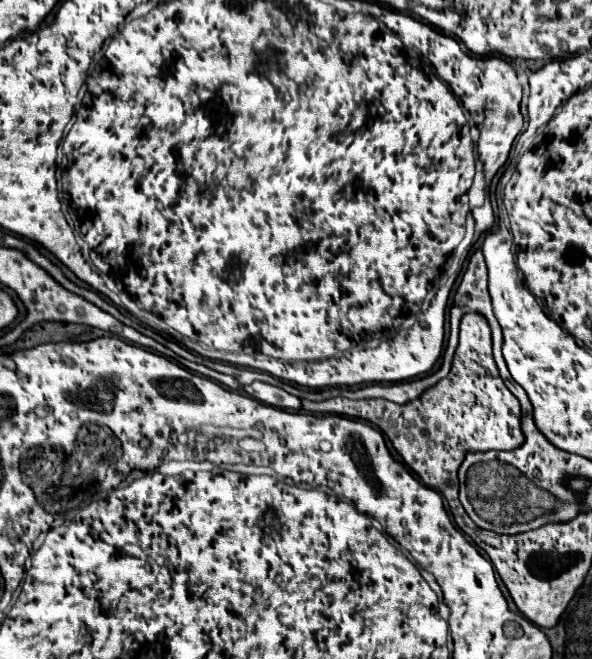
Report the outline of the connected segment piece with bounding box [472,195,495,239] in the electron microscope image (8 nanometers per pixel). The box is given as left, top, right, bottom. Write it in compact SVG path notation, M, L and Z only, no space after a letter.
M487 195L482 207L472 209L472 217L474 217L475 221L475 239L480 237L480 233L491 230L494 225L495 217L492 215L492 205L490 205L489 195Z

